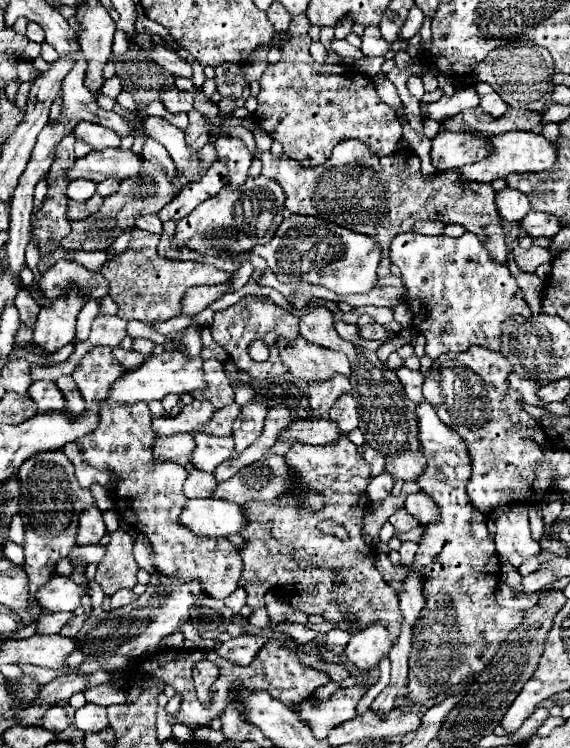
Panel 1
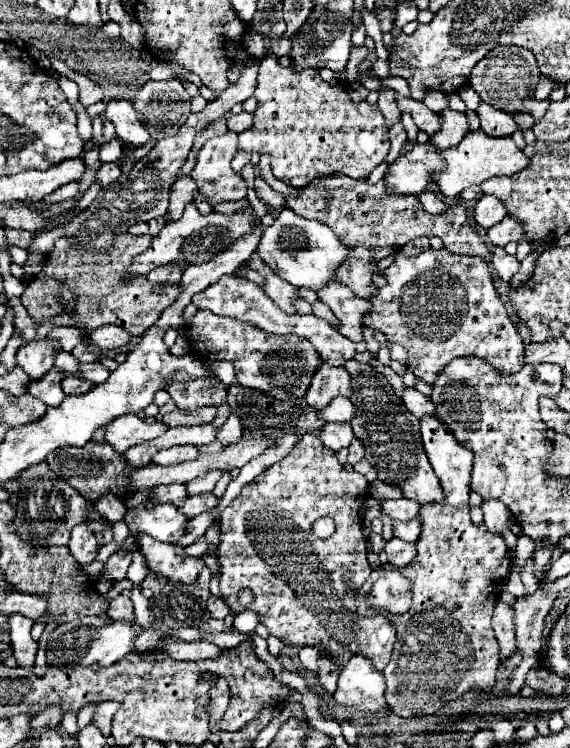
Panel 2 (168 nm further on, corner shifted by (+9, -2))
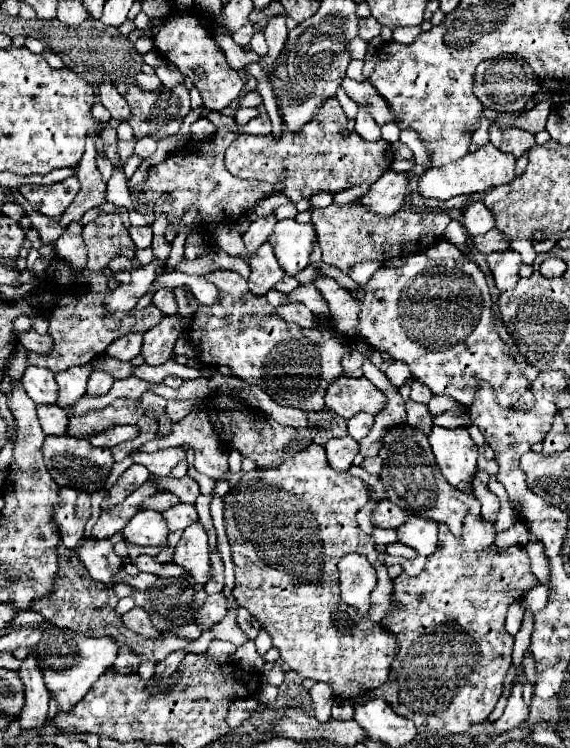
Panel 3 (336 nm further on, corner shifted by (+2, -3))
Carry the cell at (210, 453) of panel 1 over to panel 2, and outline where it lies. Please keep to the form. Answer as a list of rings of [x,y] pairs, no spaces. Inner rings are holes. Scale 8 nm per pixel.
[[[186,444],[186,446],[172,446],[168,450],[160,450],[158,454],[154,454],[152,462],[160,466],[174,466],[186,460],[196,460],[198,456],[200,456],[200,450],[192,444]]]

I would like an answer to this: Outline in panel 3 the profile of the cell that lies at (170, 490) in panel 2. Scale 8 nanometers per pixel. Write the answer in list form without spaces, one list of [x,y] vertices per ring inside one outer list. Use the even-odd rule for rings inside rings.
[[[155,493],[151,497],[147,497],[143,503],[141,503],[141,509],[151,509],[151,511],[167,511],[169,507],[177,505],[179,499],[173,495],[173,493]]]

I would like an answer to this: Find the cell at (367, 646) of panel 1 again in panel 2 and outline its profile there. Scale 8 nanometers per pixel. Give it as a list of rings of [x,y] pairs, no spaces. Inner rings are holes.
[[[354,654],[340,672],[334,698],[342,706],[352,706],[364,712],[386,712],[384,674],[374,668],[370,658]]]

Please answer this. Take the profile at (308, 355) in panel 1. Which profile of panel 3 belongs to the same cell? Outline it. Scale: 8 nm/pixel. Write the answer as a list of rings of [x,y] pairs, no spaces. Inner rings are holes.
[[[339,377],[337,383],[329,385],[325,405],[339,417],[351,419],[357,413],[369,413],[369,415],[381,413],[387,407],[387,397],[365,377],[359,379]]]

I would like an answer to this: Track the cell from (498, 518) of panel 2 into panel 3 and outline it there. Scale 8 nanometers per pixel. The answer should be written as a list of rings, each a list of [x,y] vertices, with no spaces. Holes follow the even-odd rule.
[[[473,477],[473,481],[471,481],[471,489],[473,489],[473,495],[481,501],[483,519],[485,521],[495,521],[495,517],[497,517],[497,513],[500,510],[499,498],[489,491],[487,485],[477,477]]]

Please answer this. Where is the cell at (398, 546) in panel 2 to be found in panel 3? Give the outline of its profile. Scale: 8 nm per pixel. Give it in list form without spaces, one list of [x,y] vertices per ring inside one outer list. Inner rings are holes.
[[[415,557],[415,559],[405,559],[403,561],[403,571],[413,577],[413,575],[419,575],[423,571],[423,565],[425,565],[425,557]]]

